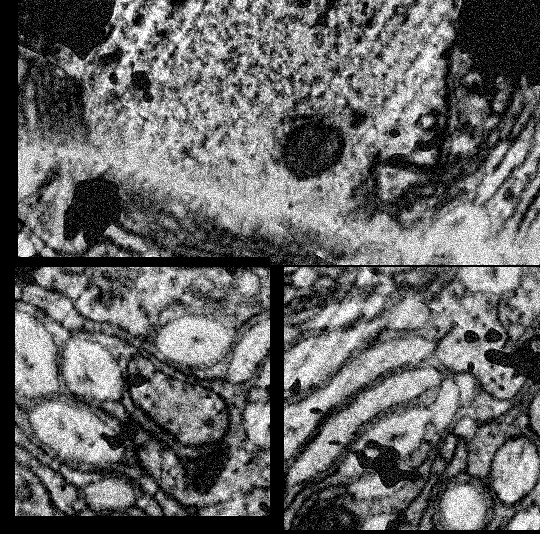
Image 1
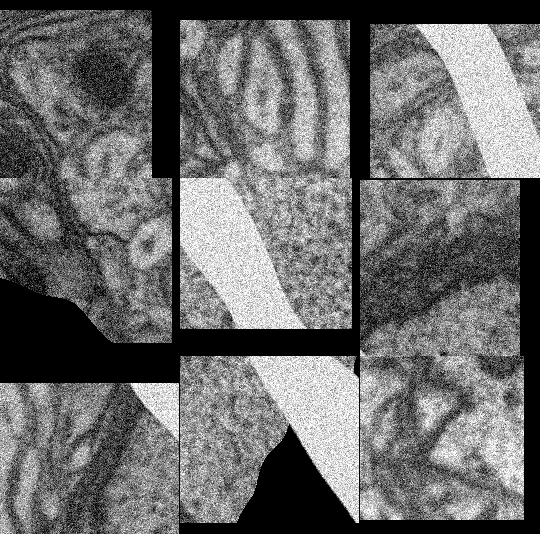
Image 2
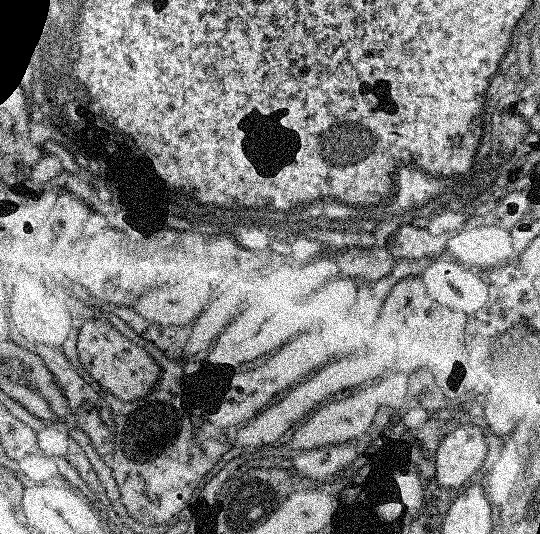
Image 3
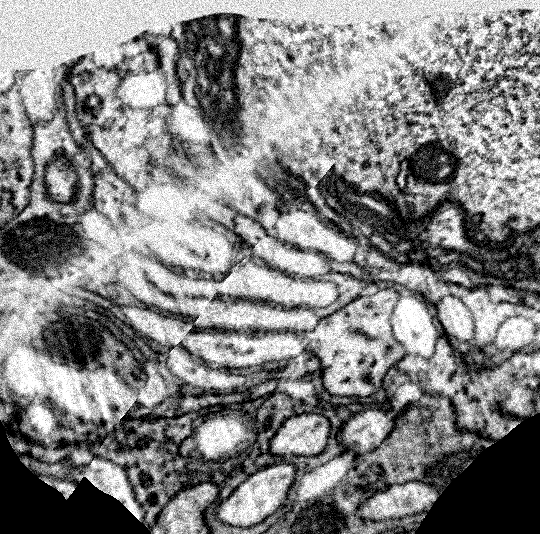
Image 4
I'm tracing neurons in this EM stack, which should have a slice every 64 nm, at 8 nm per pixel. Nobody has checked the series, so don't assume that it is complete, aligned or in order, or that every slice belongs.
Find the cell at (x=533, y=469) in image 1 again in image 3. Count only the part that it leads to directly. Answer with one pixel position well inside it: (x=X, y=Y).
(x=459, y=457)

